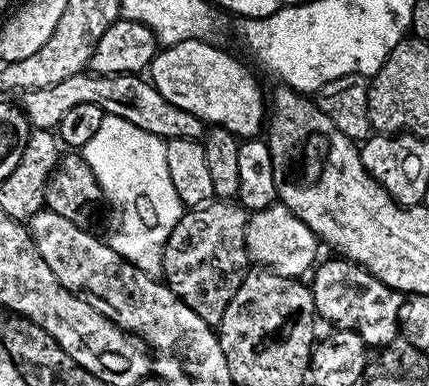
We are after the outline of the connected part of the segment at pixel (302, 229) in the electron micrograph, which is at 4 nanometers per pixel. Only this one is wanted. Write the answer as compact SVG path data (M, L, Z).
M275 203L247 216L246 252L250 254L251 262L263 269L285 277L305 278L319 260L318 249L320 242L316 234L286 205Z

